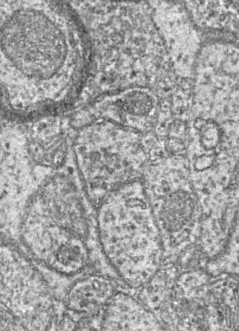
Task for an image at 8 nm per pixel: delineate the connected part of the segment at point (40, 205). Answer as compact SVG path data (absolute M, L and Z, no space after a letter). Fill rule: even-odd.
M41 192L33 197L28 206L27 214L21 227L21 237L37 259L58 272L74 274L89 264L88 251L84 240L60 227L55 222Z

